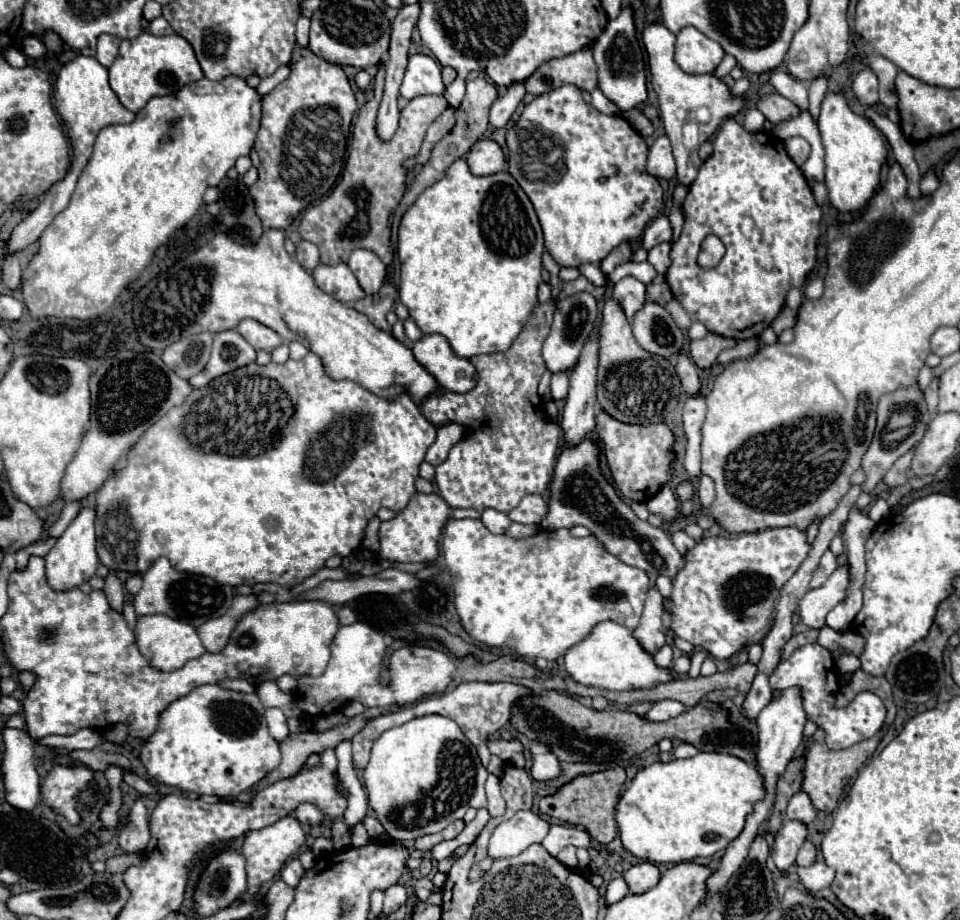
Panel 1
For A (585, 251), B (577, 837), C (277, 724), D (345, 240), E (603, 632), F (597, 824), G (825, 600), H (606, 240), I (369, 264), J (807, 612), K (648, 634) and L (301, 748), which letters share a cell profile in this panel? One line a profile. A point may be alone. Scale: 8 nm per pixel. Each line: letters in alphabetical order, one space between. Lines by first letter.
A H
B
C
D
E
F
G J
I
K
L

